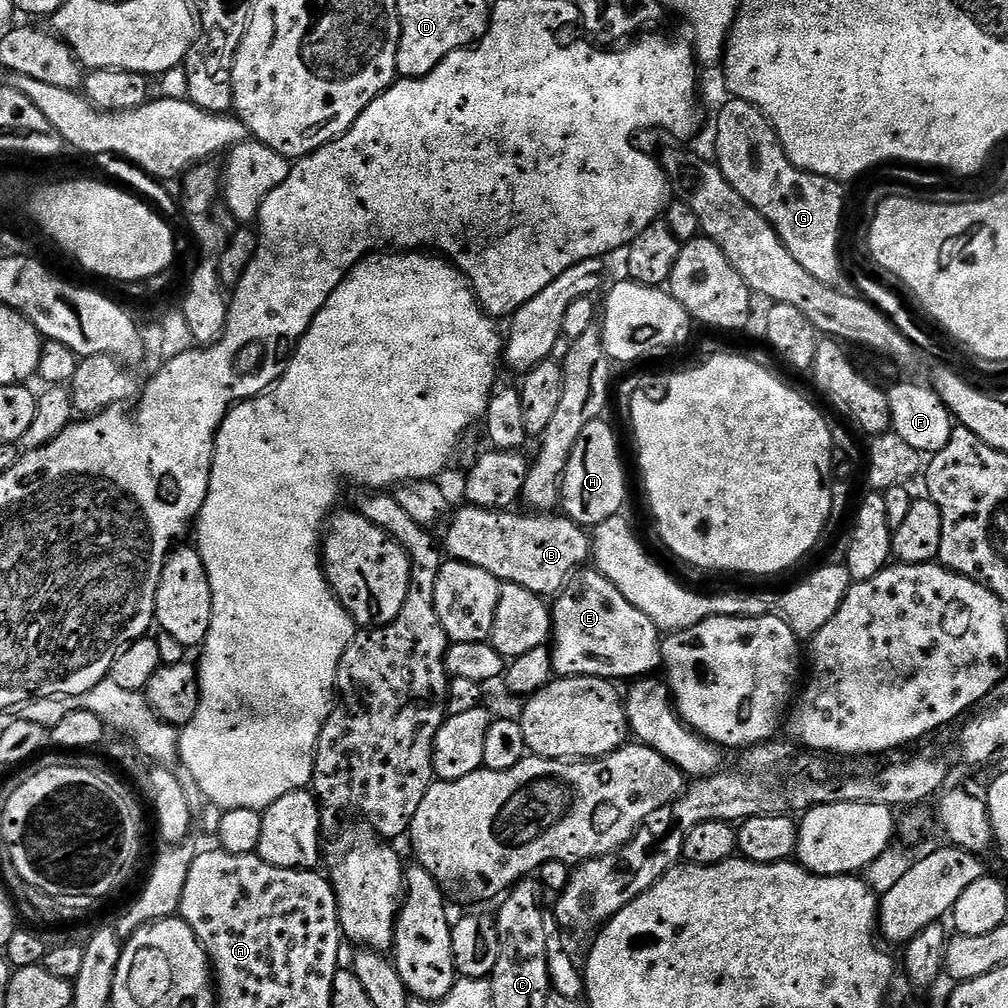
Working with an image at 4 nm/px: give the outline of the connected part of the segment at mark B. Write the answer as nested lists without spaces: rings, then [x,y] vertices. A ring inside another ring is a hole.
[[[463,506],[456,513],[451,513],[450,519],[447,521],[448,529],[444,532],[444,540],[442,536],[442,548],[445,553],[453,560],[461,560],[463,564],[469,564],[470,566],[478,566],[482,570],[486,570],[486,574],[494,574],[494,578],[498,578],[505,584],[517,584],[518,586],[526,586],[526,590],[530,590],[534,594],[545,598],[555,597],[557,594],[564,591],[568,587],[569,580],[581,571],[585,567],[586,562],[589,563],[590,553],[592,550],[592,541],[589,533],[585,531],[581,525],[574,523],[573,520],[569,520],[567,516],[563,514],[527,514],[523,516],[520,510],[497,510],[495,508],[474,508],[471,506]]]

